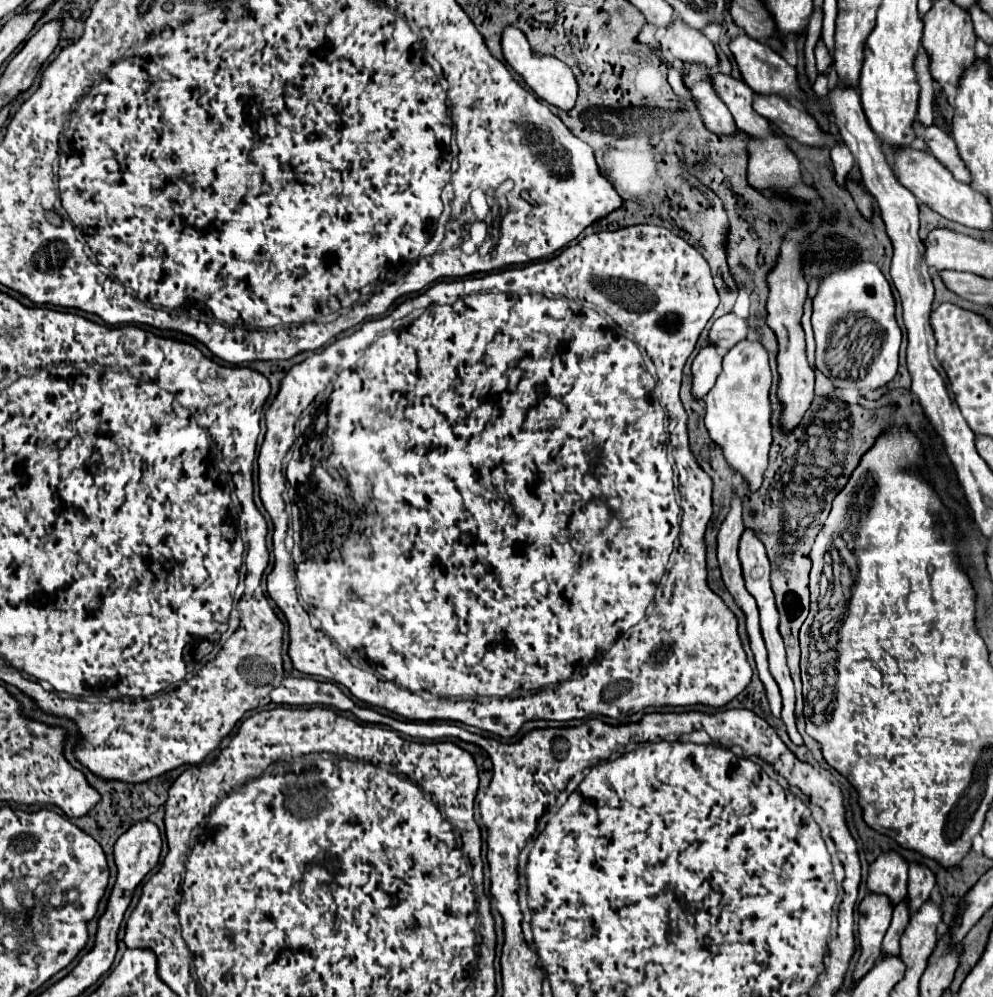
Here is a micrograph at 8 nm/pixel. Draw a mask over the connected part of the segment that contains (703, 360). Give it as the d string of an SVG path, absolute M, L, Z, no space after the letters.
M706 341L702 345L702 349L698 351L698 355L692 363L692 375L694 375L692 393L694 393L694 397L702 399L714 387L716 377L722 371L722 355L724 353L718 353L718 347L714 343Z

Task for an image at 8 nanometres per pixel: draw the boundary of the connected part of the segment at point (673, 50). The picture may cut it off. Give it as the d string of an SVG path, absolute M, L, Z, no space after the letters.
M676 19L666 29L660 37L660 45L664 53L670 53L686 65L706 65L706 69L718 69L720 65L710 39L702 31L690 29L682 19Z

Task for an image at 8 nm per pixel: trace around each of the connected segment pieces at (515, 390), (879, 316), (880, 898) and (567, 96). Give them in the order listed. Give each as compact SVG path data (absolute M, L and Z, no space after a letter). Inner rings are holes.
M634 225L624 227L618 231L600 231L586 235L578 243L566 247L556 257L546 261L530 263L522 269L508 269L500 273L490 273L486 277L468 277L458 281L440 281L432 287L428 287L424 293L406 299L400 307L396 307L390 315L380 319L366 321L358 331L354 331L350 337L334 341L330 347L326 347L324 355L332 355L336 363L336 377L332 381L322 381L324 377L318 377L314 365L304 359L302 363L294 365L286 377L282 379L280 391L272 403L272 407L266 413L266 437L260 447L258 457L258 479L260 479L260 499L264 503L264 509L268 511L272 523L274 523L274 569L268 575L268 595L270 599L280 607L288 621L288 635L290 635L290 647L288 655L292 659L292 665L306 675L324 677L332 683L344 685L356 699L388 709L396 715L402 715L410 721L460 721L464 725L472 725L478 729L484 729L488 733L500 735L500 737L514 737L524 721L530 719L554 719L554 721L568 721L568 719L582 719L590 715L610 715L618 717L620 713L636 713L644 707L686 707L686 705L712 705L722 707L728 701L732 701L738 693L744 691L744 687L750 683L752 667L746 659L740 635L738 635L738 619L728 609L728 605L708 587L708 571L706 571L706 543L704 535L708 529L708 523L712 519L712 477L700 467L696 461L696 455L690 449L688 441L688 415L684 411L684 405L680 401L680 381L682 381L682 369L686 359L696 347L696 341L706 327L708 319L712 317L714 309L718 307L718 291L714 287L714 279L710 275L710 267L706 259L682 237L674 235L672 231L656 225ZM292 447L292 459L286 465L286 477L282 471L282 461ZM286 479L290 483L288 489L288 501L284 505L282 491L286 485ZM678 505L682 509L682 521L680 521L680 535L678 535ZM288 519L292 521L292 559L290 553L284 547ZM570 679L570 685L550 685L550 683L562 683Z
M860 263L828 275L820 283L812 307L816 367L834 387L876 389L896 375L902 331L894 317L896 301L892 287L874 263Z
M868 893L860 903L860 959L856 963L854 979L858 981L864 973L868 973L874 963L882 957L882 939L892 919L894 905L886 895Z
M506 25L504 31L502 31L502 53L504 53L504 59L508 61L508 65L526 81L526 85L538 97L542 97L550 105L556 105L562 111L568 111L568 109L574 107L578 85L576 85L576 79L574 79L572 71L562 61L558 61L556 57L532 53L530 45L526 41L526 35L520 29L516 29L514 25Z

